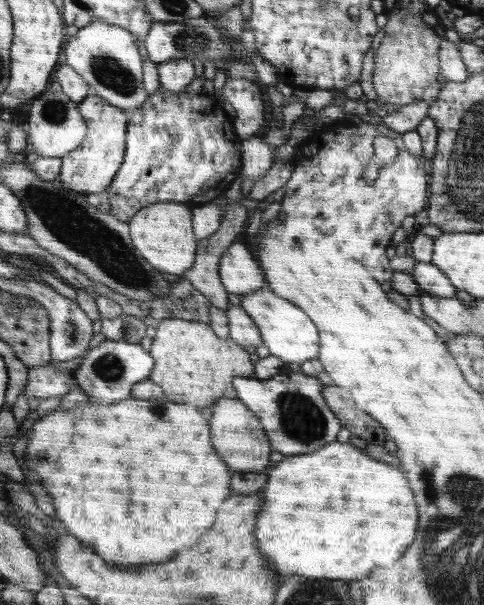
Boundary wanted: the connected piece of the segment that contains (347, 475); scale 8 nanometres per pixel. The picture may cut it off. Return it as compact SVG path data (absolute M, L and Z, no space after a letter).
M336 440L315 453L284 456L280 464L276 462L268 472L268 490L264 486L262 494L264 510L260 512L256 536L260 538L260 553L268 557L270 569L282 579L300 575L366 583L364 578L376 566L390 566L400 560L416 538L418 510L404 474L396 466L368 458L350 443Z

